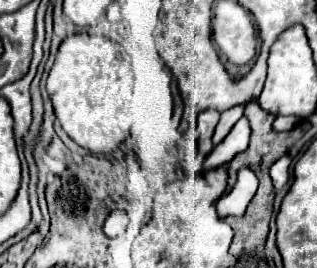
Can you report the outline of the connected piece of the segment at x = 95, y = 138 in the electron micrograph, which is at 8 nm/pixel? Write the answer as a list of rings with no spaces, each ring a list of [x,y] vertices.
[[[76,34],[60,44],[46,90],[66,134],[94,154],[108,154],[130,136],[132,84],[134,72],[124,48],[104,36]]]

